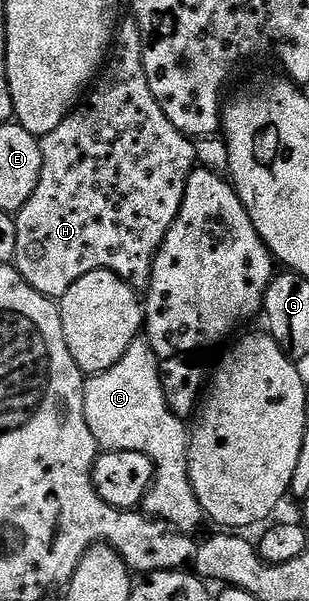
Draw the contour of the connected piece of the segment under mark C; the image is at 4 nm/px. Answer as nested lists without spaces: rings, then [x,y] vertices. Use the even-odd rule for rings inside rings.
[[[140,337],[125,349],[125,357],[113,365],[113,369],[105,369],[105,373],[92,375],[83,384],[85,397],[85,421],[89,421],[89,429],[98,441],[103,451],[132,451],[145,453],[155,466],[155,479],[151,488],[143,498],[141,507],[153,519],[159,519],[168,527],[180,533],[195,533],[199,522],[204,522],[205,516],[197,501],[197,493],[193,493],[193,485],[189,481],[189,465],[187,464],[187,445],[189,442],[189,427],[180,416],[172,413],[161,385],[159,362],[153,349],[147,344],[146,338]]]

